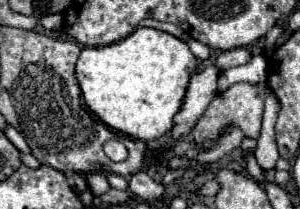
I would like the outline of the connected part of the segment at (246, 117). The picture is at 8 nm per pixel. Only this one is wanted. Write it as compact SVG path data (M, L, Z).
M239 82L233 84L231 88L227 88L225 92L219 92L213 102L207 106L205 114L199 118L199 122L193 128L193 138L195 142L203 142L203 140L213 140L217 138L225 128L233 126L243 130L247 136L251 138L259 138L259 130L261 130L261 114L263 114L263 100L269 94L269 88L265 84L247 84L247 82Z

